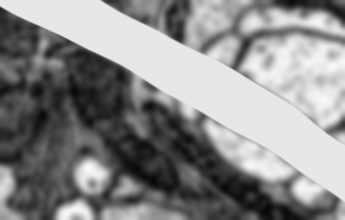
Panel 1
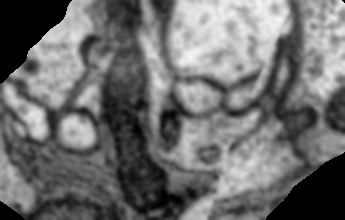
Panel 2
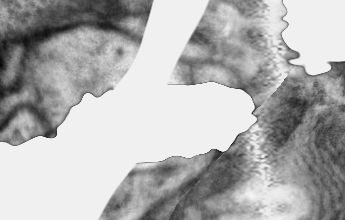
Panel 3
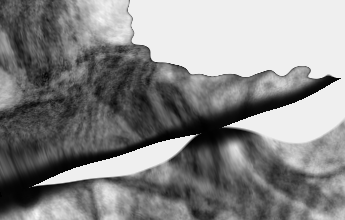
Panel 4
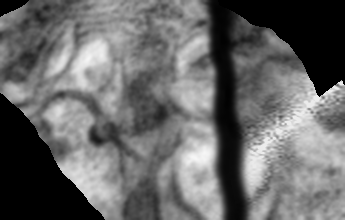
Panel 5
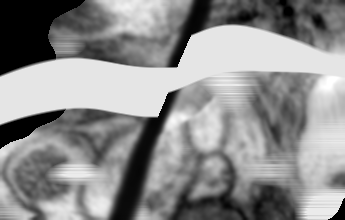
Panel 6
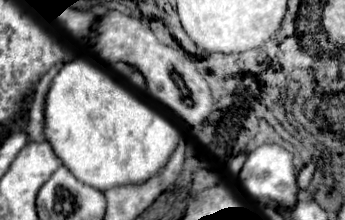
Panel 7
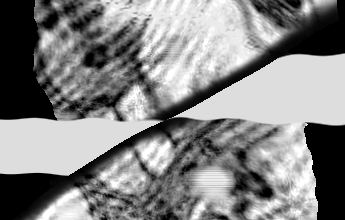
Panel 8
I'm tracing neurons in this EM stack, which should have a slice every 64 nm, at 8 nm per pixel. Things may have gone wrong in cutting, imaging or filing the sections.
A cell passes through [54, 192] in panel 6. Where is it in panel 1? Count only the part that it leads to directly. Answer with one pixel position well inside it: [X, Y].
[314, 189]

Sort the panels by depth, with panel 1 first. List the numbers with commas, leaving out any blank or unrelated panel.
1, 4, 2, 3, 7, 5, 8, 6

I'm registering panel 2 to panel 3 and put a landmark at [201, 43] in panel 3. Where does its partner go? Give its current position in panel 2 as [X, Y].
[234, 116]

